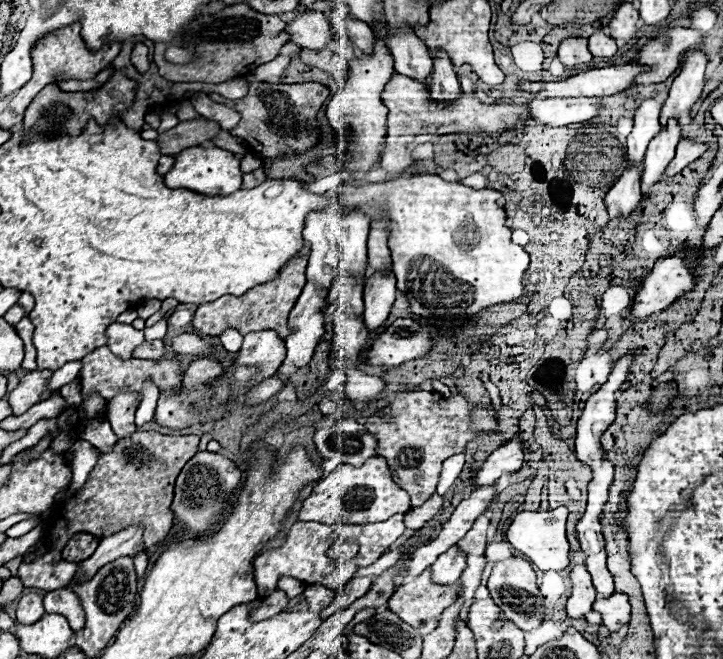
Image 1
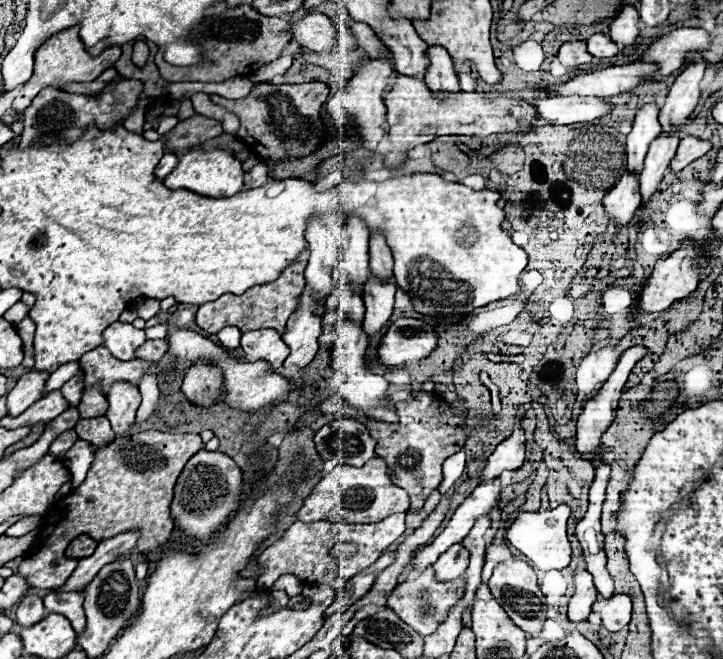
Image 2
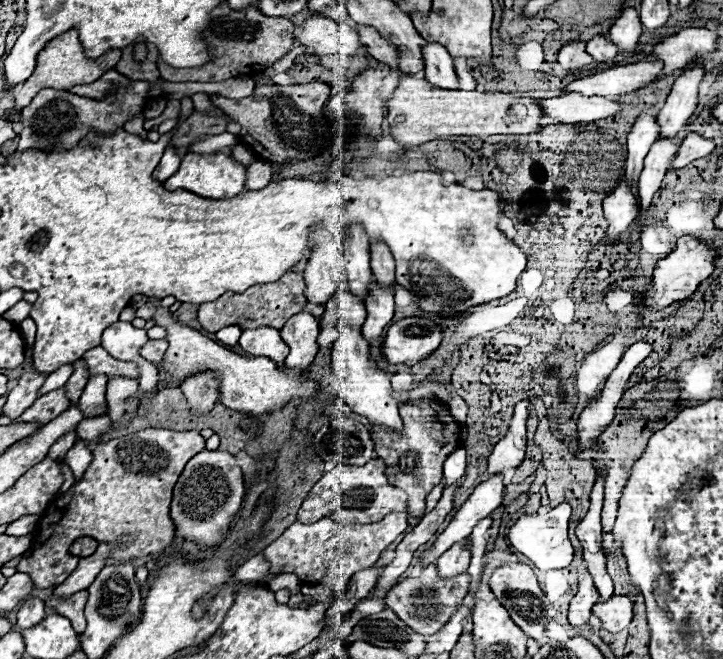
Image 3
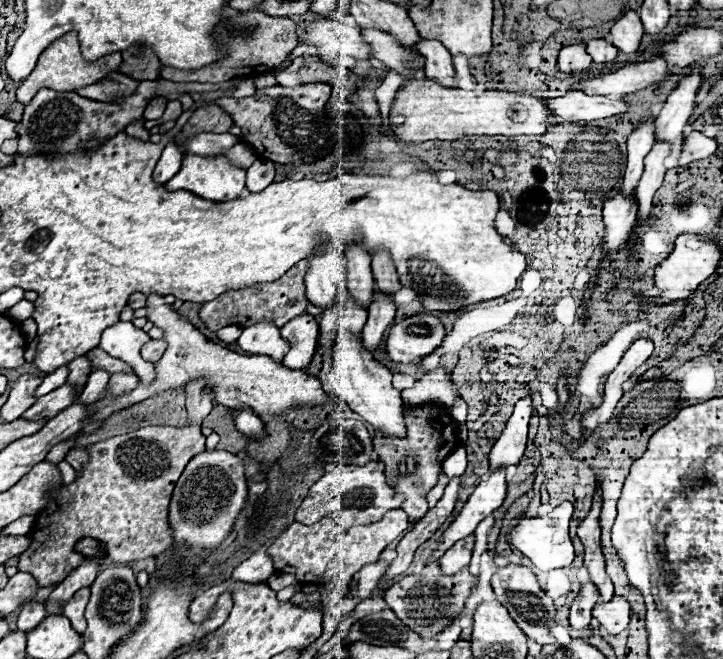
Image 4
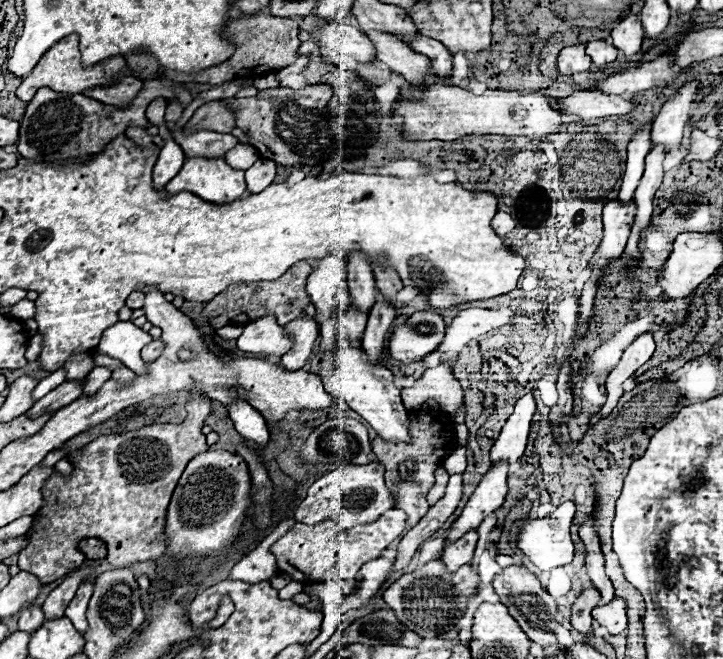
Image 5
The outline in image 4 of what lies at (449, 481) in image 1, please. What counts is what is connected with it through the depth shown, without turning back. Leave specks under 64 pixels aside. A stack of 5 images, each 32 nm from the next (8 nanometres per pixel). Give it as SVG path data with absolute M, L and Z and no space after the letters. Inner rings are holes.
M458 446L458 448L446 458L444 464L442 464L442 468L444 468L444 472L446 472L448 478L452 478L452 476L462 476L464 470L466 470L466 450L464 450L464 446Z

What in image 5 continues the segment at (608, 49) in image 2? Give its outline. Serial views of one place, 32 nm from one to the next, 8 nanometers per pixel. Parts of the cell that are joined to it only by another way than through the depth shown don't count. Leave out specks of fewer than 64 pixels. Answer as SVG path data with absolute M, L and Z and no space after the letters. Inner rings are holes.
M594 40L586 44L586 54L592 58L592 64L598 68L606 68L610 62L616 60L618 50L610 46L606 40Z

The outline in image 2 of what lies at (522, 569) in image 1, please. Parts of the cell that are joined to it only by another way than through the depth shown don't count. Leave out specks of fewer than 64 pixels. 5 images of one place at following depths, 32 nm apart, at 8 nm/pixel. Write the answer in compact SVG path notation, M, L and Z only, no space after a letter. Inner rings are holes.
M506 560L494 568L488 586L498 604L508 612L508 616L514 620L516 626L520 626L528 634L538 634L542 630L544 622L548 620L546 618L548 606L544 604L544 594L536 584L536 574L532 566L528 566L522 560Z

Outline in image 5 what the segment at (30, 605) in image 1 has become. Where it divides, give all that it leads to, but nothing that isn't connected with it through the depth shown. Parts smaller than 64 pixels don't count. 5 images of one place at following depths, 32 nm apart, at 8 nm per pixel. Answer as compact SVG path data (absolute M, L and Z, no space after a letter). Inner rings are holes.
M26 606L22 612L20 612L20 620L18 620L18 628L22 630L22 632L28 632L28 634L32 634L32 630L38 630L40 626L42 626L42 622L44 622L46 618L44 618L44 612L42 612L42 608L40 606Z

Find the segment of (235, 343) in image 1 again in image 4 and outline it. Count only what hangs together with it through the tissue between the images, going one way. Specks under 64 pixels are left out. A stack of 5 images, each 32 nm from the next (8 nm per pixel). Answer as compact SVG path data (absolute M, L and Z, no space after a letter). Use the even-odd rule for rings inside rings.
M224 326L224 328L220 328L216 334L218 334L218 338L224 340L224 342L236 342L238 336L240 336L240 332L242 332L240 326Z

